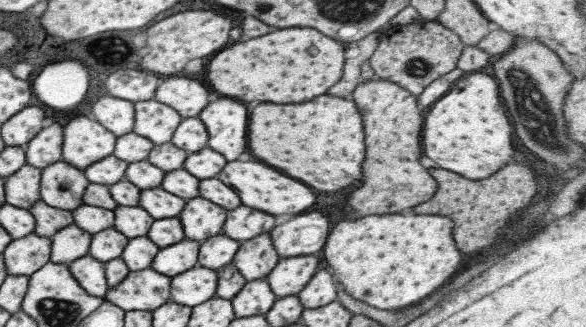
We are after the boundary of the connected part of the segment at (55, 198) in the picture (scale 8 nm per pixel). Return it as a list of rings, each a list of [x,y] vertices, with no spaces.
[[[62,160],[42,169],[40,199],[56,209],[74,211],[89,184],[83,170]]]

